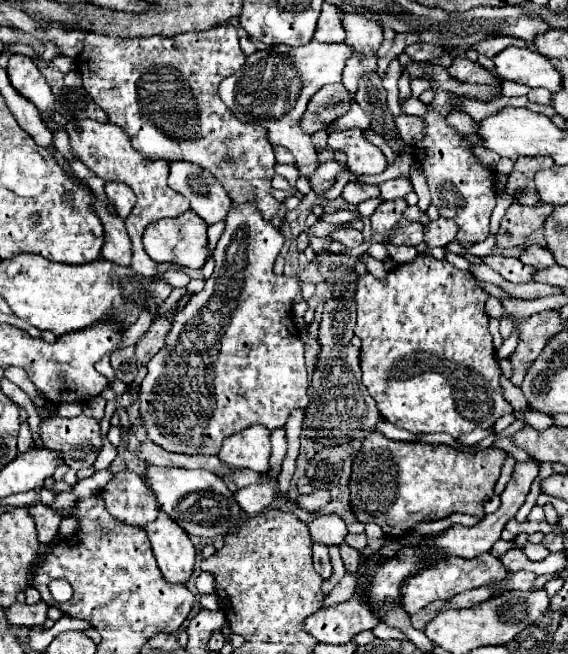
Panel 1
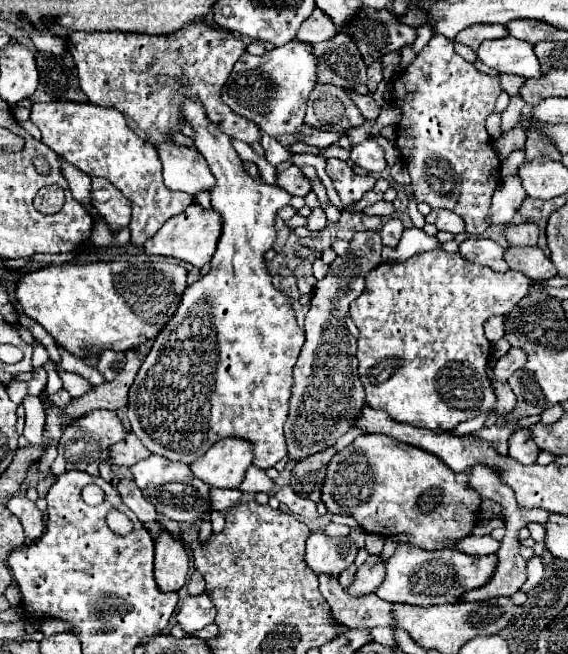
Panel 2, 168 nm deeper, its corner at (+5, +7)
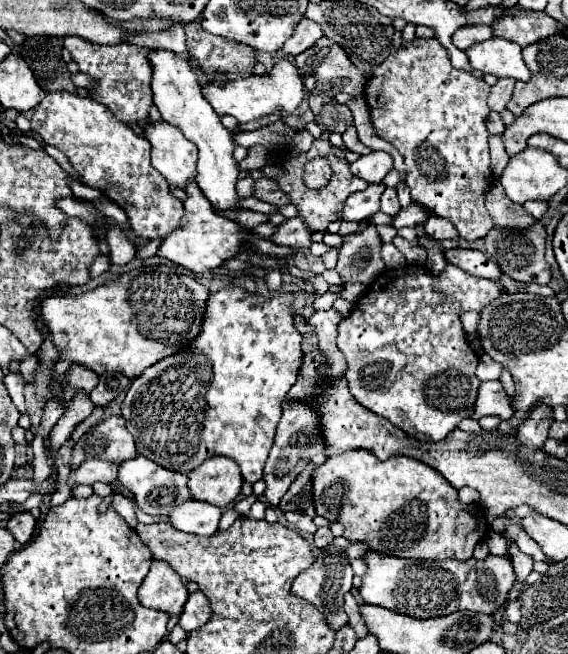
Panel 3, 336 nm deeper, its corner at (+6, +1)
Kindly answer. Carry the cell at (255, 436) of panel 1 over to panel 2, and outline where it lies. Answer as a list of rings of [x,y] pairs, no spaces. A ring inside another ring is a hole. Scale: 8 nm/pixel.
[[[237,437],[215,443],[203,457],[191,465],[191,473],[203,483],[219,489],[239,489],[247,467],[251,465],[251,447]]]

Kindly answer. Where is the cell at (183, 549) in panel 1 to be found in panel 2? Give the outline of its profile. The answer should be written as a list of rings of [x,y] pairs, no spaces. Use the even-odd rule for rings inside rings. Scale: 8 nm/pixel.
[[[167,531],[155,541],[155,583],[159,591],[179,591],[189,577],[189,557],[185,547]]]

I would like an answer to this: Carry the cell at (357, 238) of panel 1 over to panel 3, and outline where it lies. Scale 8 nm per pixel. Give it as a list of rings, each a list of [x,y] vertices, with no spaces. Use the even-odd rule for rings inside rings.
[[[292,217],[286,223],[282,223],[276,231],[276,235],[272,237],[274,243],[286,245],[286,247],[298,247],[298,249],[308,249],[310,241],[312,241],[312,231],[310,227],[306,227],[306,223],[302,223],[302,217]]]

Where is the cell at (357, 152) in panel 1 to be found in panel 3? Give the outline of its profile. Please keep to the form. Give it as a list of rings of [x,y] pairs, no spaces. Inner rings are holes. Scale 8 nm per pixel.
[[[372,151],[350,163],[350,171],[368,183],[382,183],[384,175],[390,169],[392,169],[392,157],[386,151]]]

